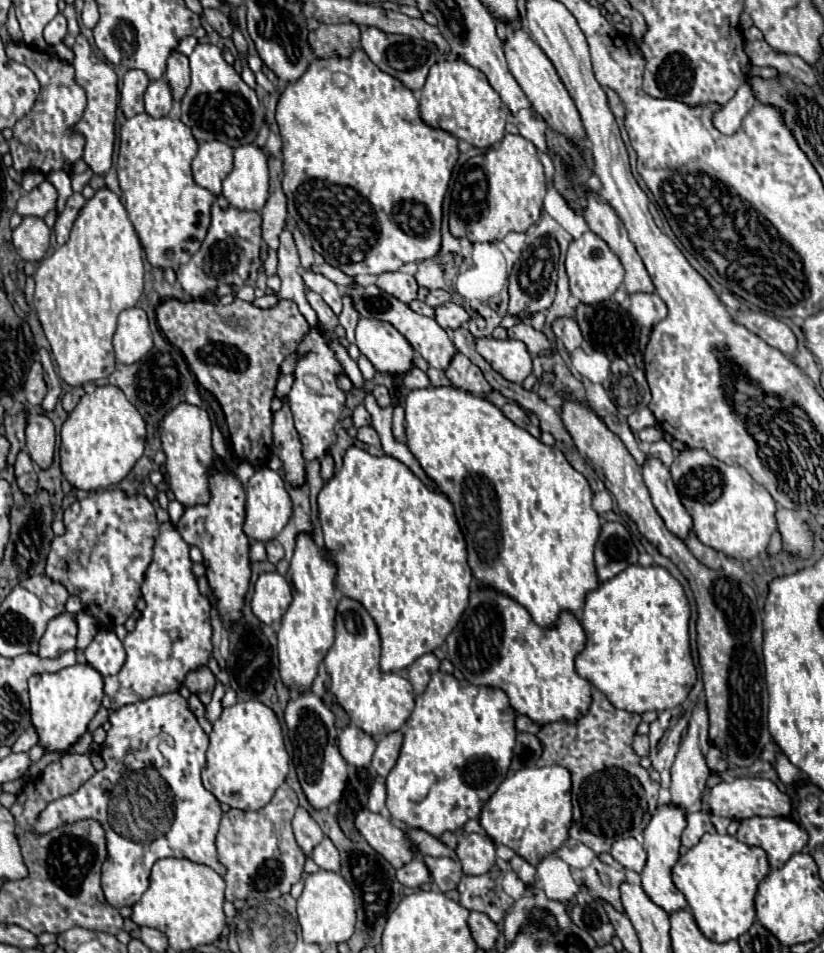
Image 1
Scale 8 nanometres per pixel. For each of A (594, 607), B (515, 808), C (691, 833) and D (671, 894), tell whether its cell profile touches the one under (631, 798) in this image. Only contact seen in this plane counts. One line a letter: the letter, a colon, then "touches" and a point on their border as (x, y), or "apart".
A: touches (612, 703)
B: touches (570, 788)
C: apart
D: touches (643, 829)

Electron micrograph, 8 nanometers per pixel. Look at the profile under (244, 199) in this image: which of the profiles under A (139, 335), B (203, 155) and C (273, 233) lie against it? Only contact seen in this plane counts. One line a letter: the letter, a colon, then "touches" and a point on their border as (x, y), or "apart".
A: apart
B: touches (229, 173)
C: touches (269, 184)

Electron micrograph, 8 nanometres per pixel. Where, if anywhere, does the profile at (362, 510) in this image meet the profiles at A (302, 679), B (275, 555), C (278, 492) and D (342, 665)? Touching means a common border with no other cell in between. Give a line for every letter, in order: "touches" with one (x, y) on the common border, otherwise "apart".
A: touches (336, 568)
B: apart
C: apart
D: touches (377, 632)

